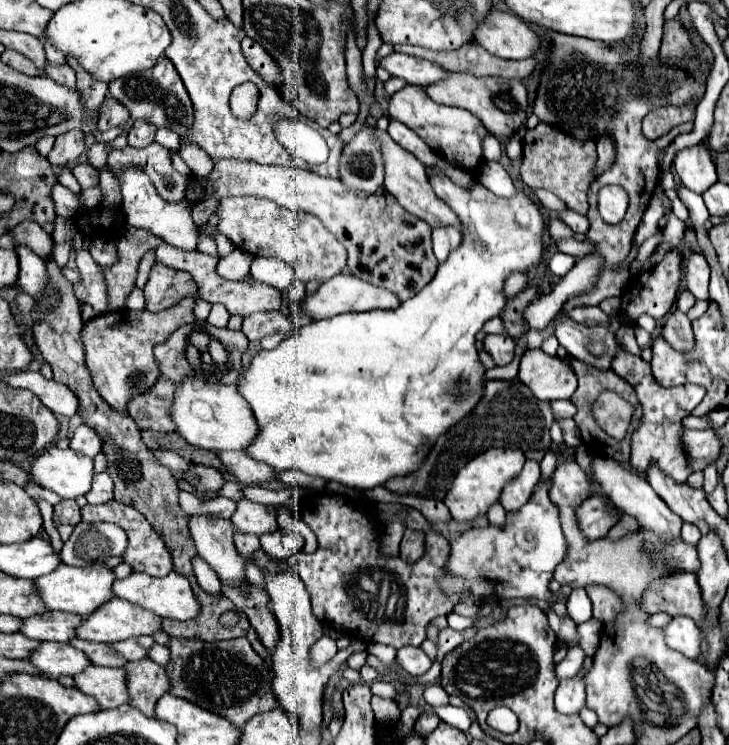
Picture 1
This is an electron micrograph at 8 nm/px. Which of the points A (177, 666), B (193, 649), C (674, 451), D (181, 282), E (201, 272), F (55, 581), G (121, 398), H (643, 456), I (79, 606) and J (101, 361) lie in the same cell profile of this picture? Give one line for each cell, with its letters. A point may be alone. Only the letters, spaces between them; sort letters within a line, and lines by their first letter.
A B
C H
D
E
F I
G J

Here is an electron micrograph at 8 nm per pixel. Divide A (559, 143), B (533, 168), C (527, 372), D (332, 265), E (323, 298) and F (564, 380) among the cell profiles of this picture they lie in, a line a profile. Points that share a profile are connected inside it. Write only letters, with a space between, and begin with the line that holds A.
A B
C F
D
E

